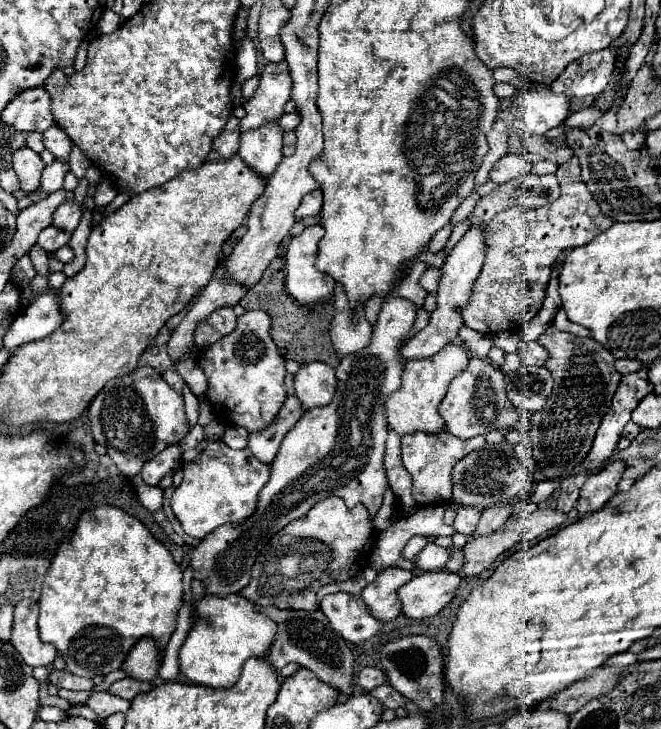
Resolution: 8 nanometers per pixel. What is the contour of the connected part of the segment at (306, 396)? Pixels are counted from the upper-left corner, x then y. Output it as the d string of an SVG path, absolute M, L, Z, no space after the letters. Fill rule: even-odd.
M320 361L304 363L294 375L294 389L306 411L314 407L324 407L332 401L336 391L334 369Z

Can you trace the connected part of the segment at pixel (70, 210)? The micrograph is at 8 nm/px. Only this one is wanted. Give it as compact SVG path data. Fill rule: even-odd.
M86 195L86 199L84 199L84 203L80 205L76 199L70 199L70 201L64 201L58 209L56 209L56 213L54 213L54 219L52 219L52 225L54 227L58 227L58 229L62 229L62 231L68 231L68 233L72 233L76 227L78 227L78 223L80 223L80 219L82 219L82 213L88 209L88 211L94 211L94 199L90 197L90 195Z

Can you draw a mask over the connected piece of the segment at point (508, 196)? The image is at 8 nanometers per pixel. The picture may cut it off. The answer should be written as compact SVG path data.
M526 173L524 177L506 181L498 185L490 195L482 197L474 211L470 213L470 227L488 223L496 213L524 205L524 207L542 207L560 197L560 187L554 175L536 175Z

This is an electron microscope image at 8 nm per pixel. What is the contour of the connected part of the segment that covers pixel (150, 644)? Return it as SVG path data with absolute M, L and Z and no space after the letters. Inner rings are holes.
M142 639L128 653L128 659L124 661L124 667L122 669L130 677L134 677L134 679L154 681L158 667L160 665L158 665L158 649L156 649L156 643L152 639Z

